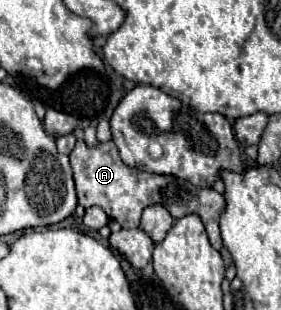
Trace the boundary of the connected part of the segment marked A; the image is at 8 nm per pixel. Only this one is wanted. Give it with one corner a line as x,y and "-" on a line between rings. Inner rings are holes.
78,141
74,151
70,153
70,165
74,171
78,203
82,207
94,207
94,205
102,207
106,211
106,215
110,219
118,221
124,229
140,227
140,215
150,205
166,207
174,219
194,213
202,221
208,221
208,223
204,223
204,227
206,227
212,247
222,249
218,219
224,209
224,197
216,189
202,191
200,187
196,187
184,179
172,177
172,175
156,175
156,173
128,167
118,157
118,149
116,149
114,141
100,143
98,147
88,147
84,141

